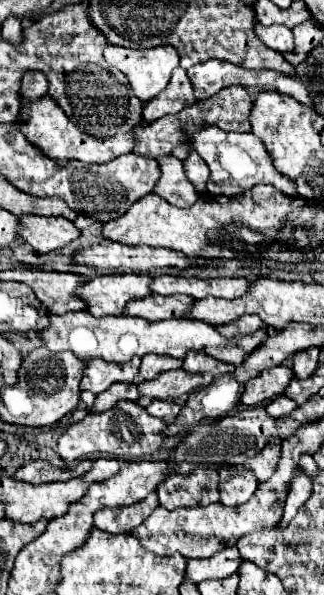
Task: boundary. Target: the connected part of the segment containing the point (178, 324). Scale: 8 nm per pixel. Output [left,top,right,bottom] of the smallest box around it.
[41,310,267,366]

